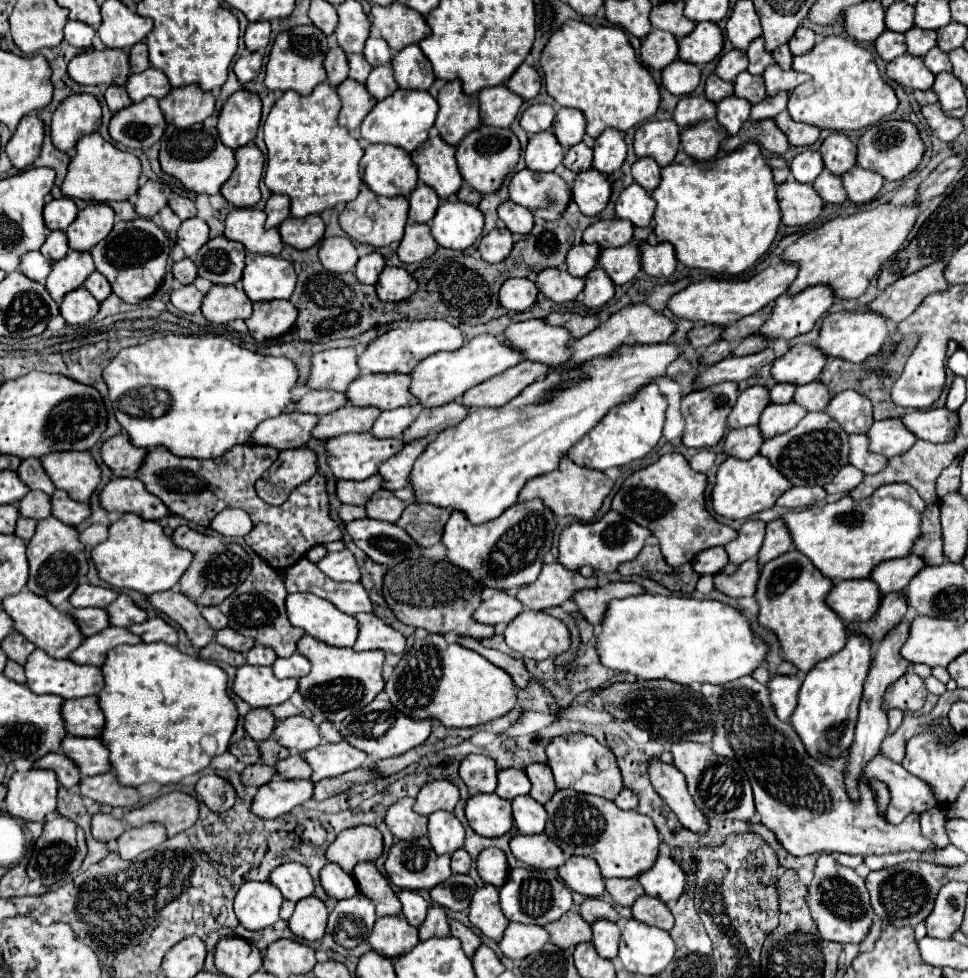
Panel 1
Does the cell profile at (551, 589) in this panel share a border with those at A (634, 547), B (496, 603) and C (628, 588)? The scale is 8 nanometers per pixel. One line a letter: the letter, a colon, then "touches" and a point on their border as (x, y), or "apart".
A: touches (566, 567)
B: touches (518, 600)
C: touches (583, 589)

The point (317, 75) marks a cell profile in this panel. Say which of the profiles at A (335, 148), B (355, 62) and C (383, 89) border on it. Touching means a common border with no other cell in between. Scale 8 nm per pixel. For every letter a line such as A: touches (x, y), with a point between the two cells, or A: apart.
A: touches (305, 94)
B: apart
C: apart

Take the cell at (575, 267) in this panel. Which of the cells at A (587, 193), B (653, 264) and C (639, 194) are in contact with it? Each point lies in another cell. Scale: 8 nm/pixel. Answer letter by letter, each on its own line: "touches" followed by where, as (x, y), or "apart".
A: apart
B: apart
C: apart

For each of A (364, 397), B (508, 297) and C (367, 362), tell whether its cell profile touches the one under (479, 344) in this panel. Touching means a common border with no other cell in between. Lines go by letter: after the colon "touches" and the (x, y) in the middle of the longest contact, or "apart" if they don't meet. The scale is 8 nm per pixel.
A: touches (409, 391)
B: apart
C: touches (436, 352)

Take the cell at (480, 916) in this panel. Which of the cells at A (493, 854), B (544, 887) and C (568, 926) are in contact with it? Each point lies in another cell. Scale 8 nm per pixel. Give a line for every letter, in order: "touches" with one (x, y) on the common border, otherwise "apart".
A: touches (492, 885)
B: touches (501, 907)
C: apart

